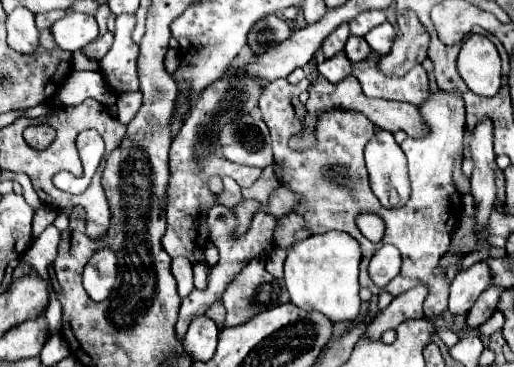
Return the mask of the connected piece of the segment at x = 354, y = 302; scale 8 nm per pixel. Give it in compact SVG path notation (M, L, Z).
M328 231L322 235L310 235L296 241L284 261L284 281L290 293L290 301L306 311L320 311L332 323L352 323L360 311L358 297L358 265L360 245L348 233Z

